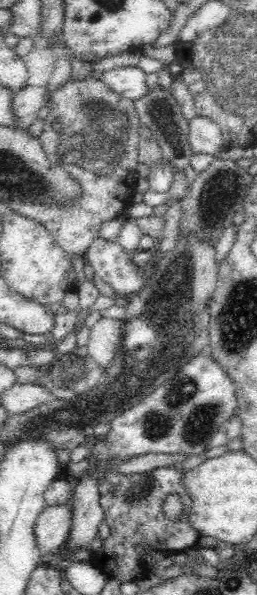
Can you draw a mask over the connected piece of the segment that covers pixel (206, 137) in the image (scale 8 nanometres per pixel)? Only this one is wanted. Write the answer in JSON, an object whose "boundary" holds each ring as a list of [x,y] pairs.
{"boundary":[[[198,113],[189,122],[187,141],[192,150],[201,154],[216,155],[224,149],[221,128],[207,116]]]}

